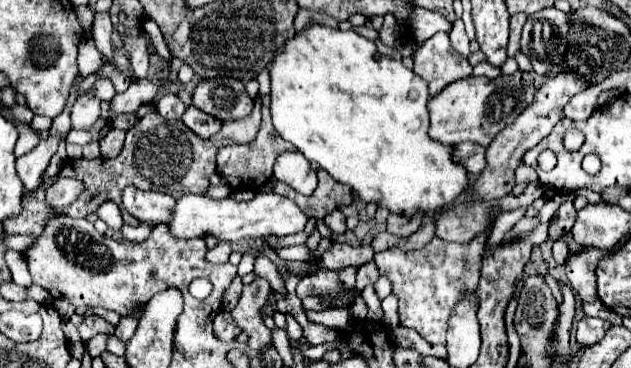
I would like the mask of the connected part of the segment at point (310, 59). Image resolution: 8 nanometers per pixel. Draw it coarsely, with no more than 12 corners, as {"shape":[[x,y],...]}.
{"shape":[[312,23],[270,65],[276,133],[390,213],[468,189],[426,83]]}

